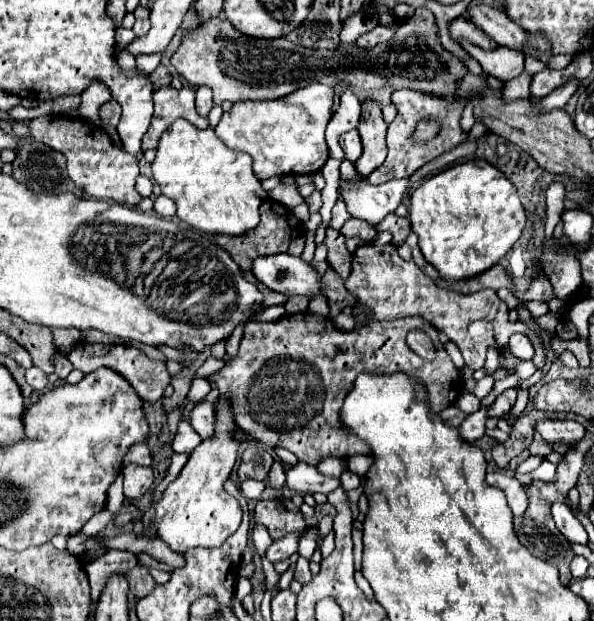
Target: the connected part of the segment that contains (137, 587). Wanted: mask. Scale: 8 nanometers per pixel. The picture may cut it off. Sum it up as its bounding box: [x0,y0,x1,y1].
[122,568,154,604]

